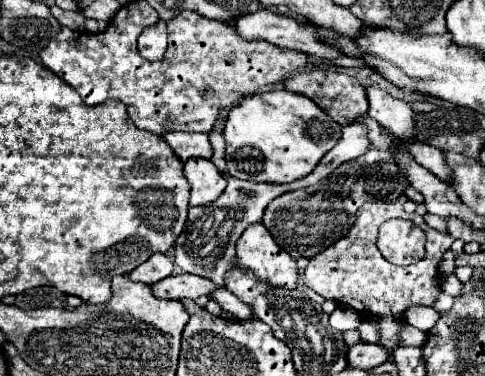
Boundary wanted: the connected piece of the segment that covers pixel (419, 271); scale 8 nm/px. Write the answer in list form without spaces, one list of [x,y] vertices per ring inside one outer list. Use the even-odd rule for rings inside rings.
[[[365,203],[357,211],[355,225],[351,227],[349,235],[339,239],[329,249],[321,251],[313,259],[309,259],[309,265],[303,271],[303,281],[309,289],[323,295],[325,299],[331,299],[339,305],[347,305],[355,309],[361,317],[375,319],[377,331],[379,331],[379,345],[387,349],[395,349],[401,341],[399,331],[407,325],[405,311],[415,305],[433,307],[437,301],[441,289],[439,289],[439,263],[443,259],[443,253],[451,249],[451,243],[455,239],[449,233],[439,233],[437,229],[431,229],[425,225],[423,217],[417,213],[405,213],[401,207],[393,203]],[[387,219],[411,219],[419,229],[427,235],[427,255],[409,267],[391,265],[387,259],[383,259],[381,251],[375,245],[377,233],[381,223]]]

